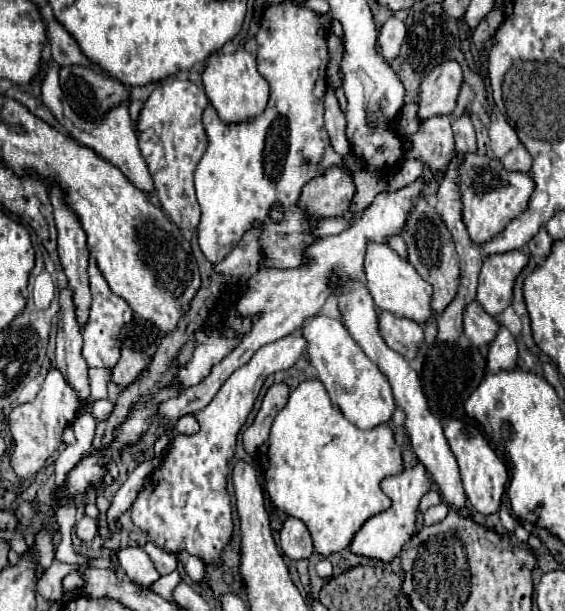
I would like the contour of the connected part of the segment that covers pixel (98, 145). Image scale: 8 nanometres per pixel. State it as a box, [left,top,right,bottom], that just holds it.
[41,61,153,195]

